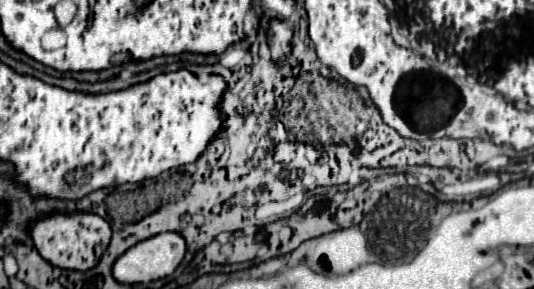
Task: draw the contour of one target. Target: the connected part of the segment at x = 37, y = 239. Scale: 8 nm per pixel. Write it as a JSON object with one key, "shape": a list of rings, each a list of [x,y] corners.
{"shape":[[[51,214],[29,224],[31,240],[37,252],[57,268],[63,270],[91,270],[105,252],[111,240],[109,224],[97,214]]]}

